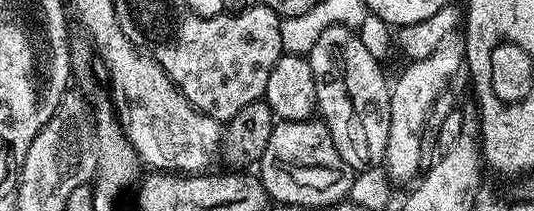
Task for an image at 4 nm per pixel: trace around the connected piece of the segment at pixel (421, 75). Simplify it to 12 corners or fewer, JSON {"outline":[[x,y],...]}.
{"outline":[[444,42],[392,83],[383,159],[394,180],[420,171],[431,104],[462,69],[464,43]]}

